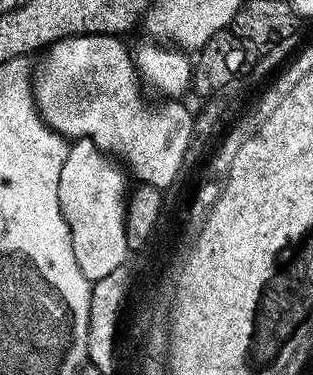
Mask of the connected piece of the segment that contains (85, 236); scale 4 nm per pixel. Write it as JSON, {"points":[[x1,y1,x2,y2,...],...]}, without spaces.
{"points":[[81,138,68,145,65,164,61,164,57,196,65,224,69,228,73,256,77,256,77,268,81,268,81,272,92,282,101,280,101,276,124,265,128,261,126,258,129,258,125,205,129,186,127,190,126,177,128,175,124,167,114,157,99,150,89,139]]}

